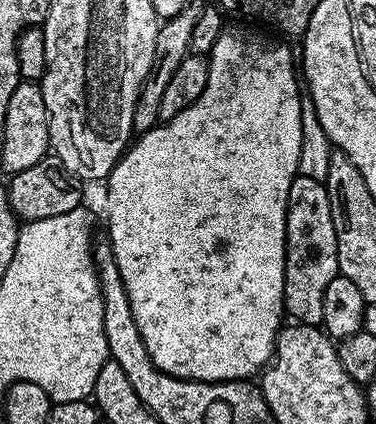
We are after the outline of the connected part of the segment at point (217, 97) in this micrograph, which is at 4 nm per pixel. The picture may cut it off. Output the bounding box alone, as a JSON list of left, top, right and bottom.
[108,24,303,381]

